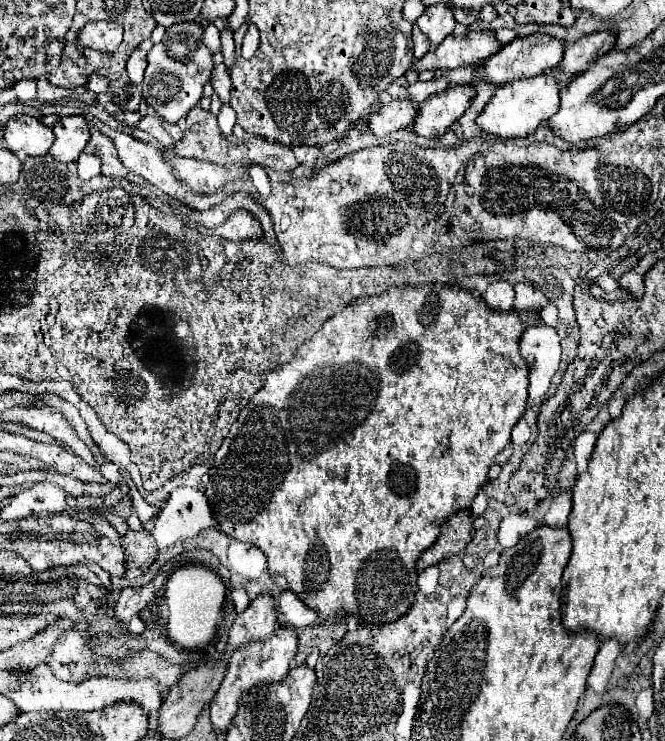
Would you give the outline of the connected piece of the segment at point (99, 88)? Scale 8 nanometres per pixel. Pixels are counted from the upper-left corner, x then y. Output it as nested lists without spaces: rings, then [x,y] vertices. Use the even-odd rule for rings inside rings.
[[[91,74],[89,84],[87,84],[87,88],[89,88],[91,92],[95,92],[95,94],[105,92],[105,90],[107,90],[107,86],[109,86],[109,80],[107,80],[105,76],[101,76],[101,74]]]

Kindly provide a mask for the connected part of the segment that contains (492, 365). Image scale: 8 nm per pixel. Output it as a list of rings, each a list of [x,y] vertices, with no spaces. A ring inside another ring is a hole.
[[[427,280],[427,282],[421,282],[419,286],[413,286],[413,288],[411,288],[411,286],[391,286],[387,292],[383,292],[383,294],[379,294],[379,296],[361,296],[361,298],[355,298],[353,302],[349,302],[347,308],[343,308],[341,312],[333,314],[329,320],[325,320],[323,326],[321,326],[321,330],[315,332],[315,336],[311,336],[309,340],[305,340],[305,342],[297,348],[295,356],[293,356],[289,362],[283,362],[281,366],[273,368],[271,374],[267,374],[267,380],[265,380],[265,384],[263,384],[263,388],[249,400],[249,404],[241,410],[237,422],[231,426],[231,432],[227,434],[227,438],[223,440],[221,448],[219,448],[217,454],[215,454],[215,464],[213,464],[211,470],[209,470],[209,480],[207,480],[207,486],[205,486],[205,494],[207,494],[209,502],[211,502],[211,508],[215,510],[215,518],[219,520],[219,528],[221,528],[225,534],[233,536],[235,540],[251,542],[251,544],[255,544],[257,548],[261,548],[261,550],[265,552],[265,556],[267,556],[269,572],[271,572],[273,576],[285,576],[285,580],[287,580],[287,584],[289,584],[289,590],[297,592],[311,608],[317,608],[317,610],[321,612],[321,618],[323,618],[323,620],[337,618],[337,614],[339,614],[341,610],[345,610],[347,616],[357,616],[361,624],[395,622],[395,618],[399,618],[399,614],[405,614],[405,610],[411,606],[411,602],[413,602],[413,598],[415,598],[415,592],[417,592],[417,586],[415,586],[415,580],[417,580],[415,562],[417,562],[417,558],[423,554],[423,550],[427,550],[427,548],[435,542],[435,538],[439,536],[439,528],[441,528],[441,524],[445,522],[447,516],[457,514],[459,510],[465,510],[465,508],[471,506],[473,498],[477,496],[477,492],[481,490],[481,486],[487,482],[487,472],[489,472],[489,468],[495,464],[495,456],[497,456],[505,446],[509,446],[509,442],[511,442],[511,428],[517,424],[517,420],[519,420],[519,418],[523,416],[523,412],[525,412],[529,380],[527,380],[527,362],[523,362],[523,356],[519,354],[519,336],[521,336],[521,334],[523,334],[523,324],[521,324],[519,314],[517,314],[515,310],[509,310],[509,312],[491,310],[491,308],[487,306],[487,302],[483,302],[481,298],[475,298],[469,290],[461,290],[459,286],[451,286],[451,282]],[[399,334],[401,334],[401,336],[403,336],[403,334],[405,334],[405,336],[409,334],[409,338],[407,338],[405,342],[401,342],[401,344],[395,344],[395,342],[391,344],[389,338],[399,336]]]

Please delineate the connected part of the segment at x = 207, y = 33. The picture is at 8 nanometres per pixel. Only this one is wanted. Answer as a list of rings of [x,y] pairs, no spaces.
[[[210,23],[204,30],[203,44],[214,53],[221,51],[220,32],[213,23]]]

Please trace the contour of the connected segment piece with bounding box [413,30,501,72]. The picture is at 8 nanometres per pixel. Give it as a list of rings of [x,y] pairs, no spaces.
[[[477,30],[461,36],[447,36],[437,50],[427,52],[421,60],[413,64],[415,70],[453,70],[471,64],[485,62],[497,54],[501,42],[495,38],[493,30]]]

